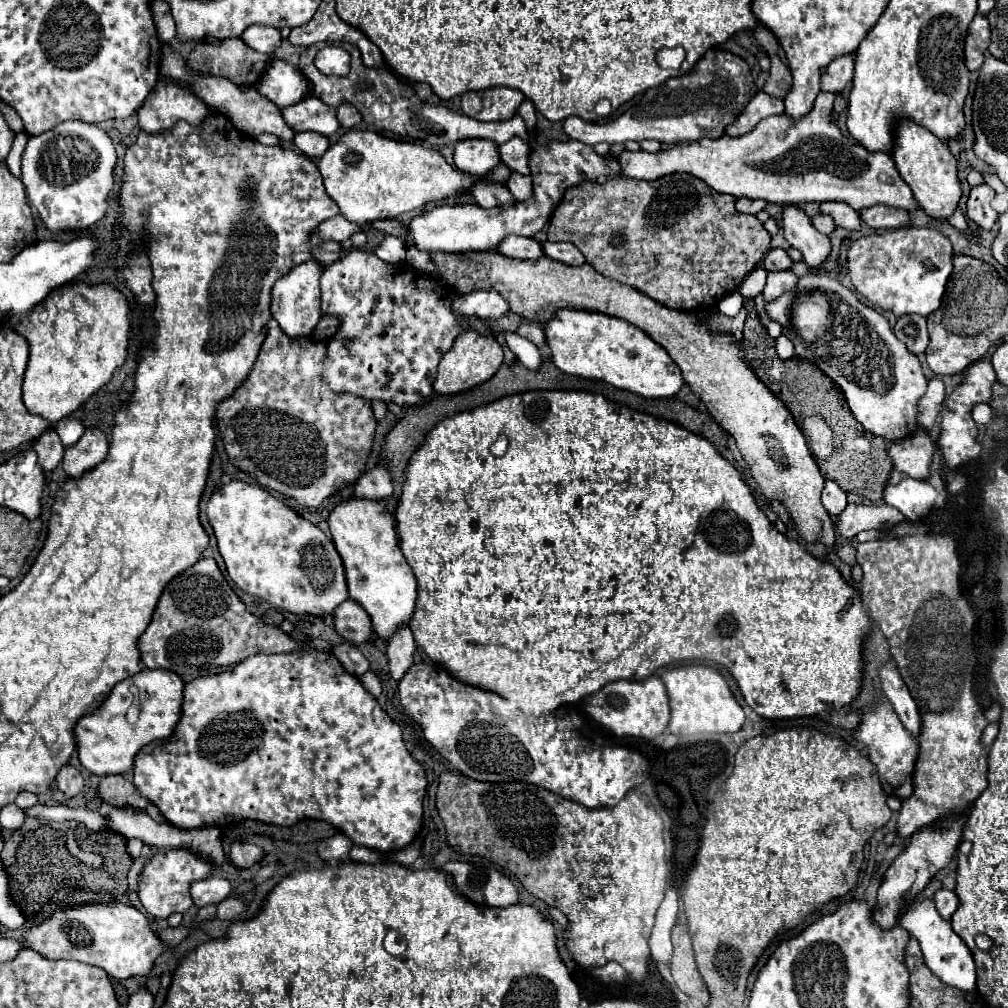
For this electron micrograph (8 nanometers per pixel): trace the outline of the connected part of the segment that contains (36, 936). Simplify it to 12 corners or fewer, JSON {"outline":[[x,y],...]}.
{"outline":[[124,903],[56,911],[26,931],[46,959],[148,975],[164,945]]}

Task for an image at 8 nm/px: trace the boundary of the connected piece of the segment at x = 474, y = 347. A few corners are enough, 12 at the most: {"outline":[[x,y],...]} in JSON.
{"outline":[[476,329],[442,357],[434,391],[442,395],[488,381],[504,351]]}

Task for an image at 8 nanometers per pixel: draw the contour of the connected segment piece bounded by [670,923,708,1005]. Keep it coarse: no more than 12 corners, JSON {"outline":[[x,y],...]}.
{"outline":[[686,923],[672,927],[670,973],[686,995],[708,1003]]}

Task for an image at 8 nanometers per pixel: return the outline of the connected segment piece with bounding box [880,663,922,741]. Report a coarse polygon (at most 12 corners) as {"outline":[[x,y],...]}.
{"outline":[[894,663],[880,669],[884,695],[904,729],[920,739],[920,711]]}

